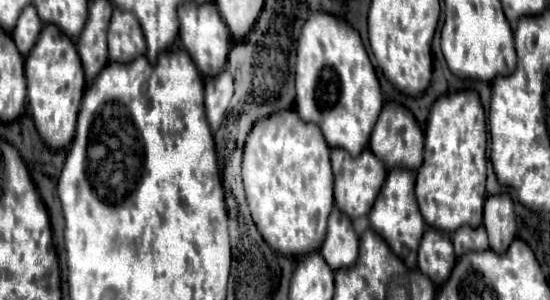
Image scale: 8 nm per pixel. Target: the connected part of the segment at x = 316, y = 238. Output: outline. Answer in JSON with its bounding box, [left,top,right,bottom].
[242,111,334,257]

